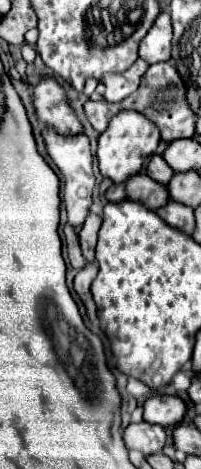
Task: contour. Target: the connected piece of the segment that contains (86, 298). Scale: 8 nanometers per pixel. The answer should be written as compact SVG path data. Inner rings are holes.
M87 263L87 265L75 275L75 285L73 285L73 289L75 289L75 293L79 295L79 299L83 301L85 309L87 309L89 321L91 321L93 325L99 325L99 323L97 323L97 313L95 313L97 309L95 309L95 303L93 303L93 297L91 297L91 283L93 283L95 275L97 275L97 265L95 265L95 263Z

